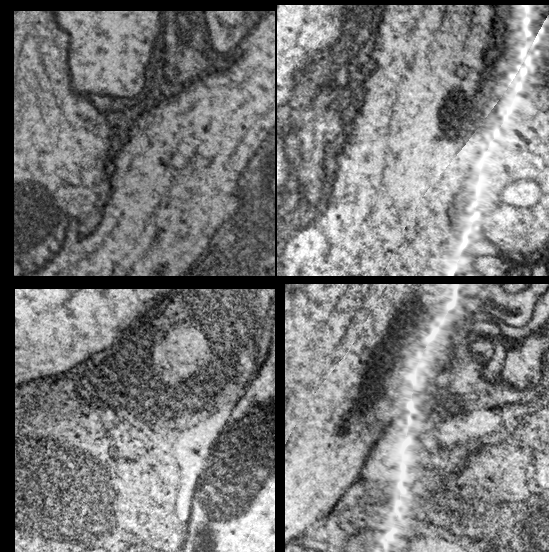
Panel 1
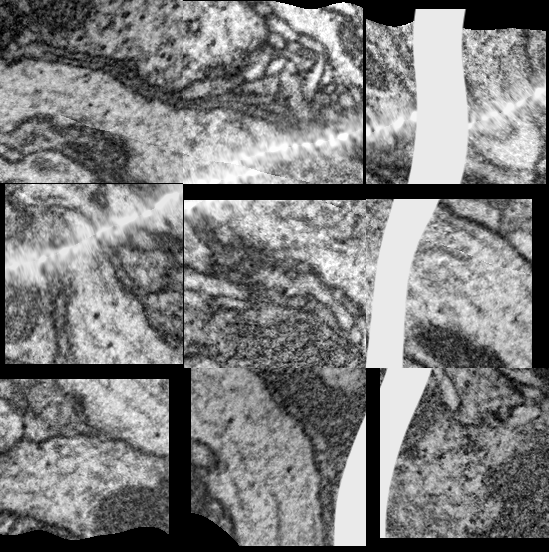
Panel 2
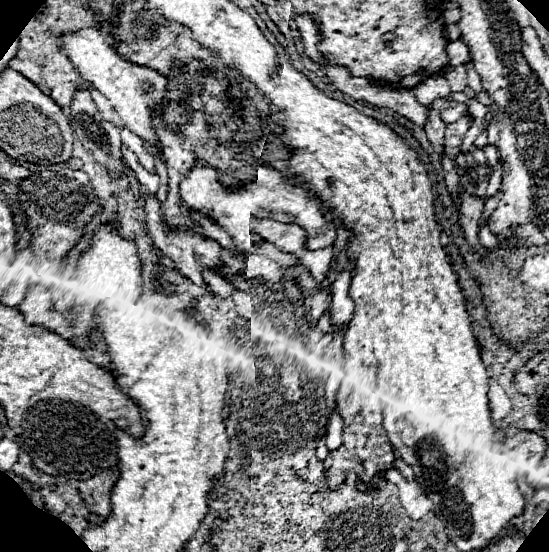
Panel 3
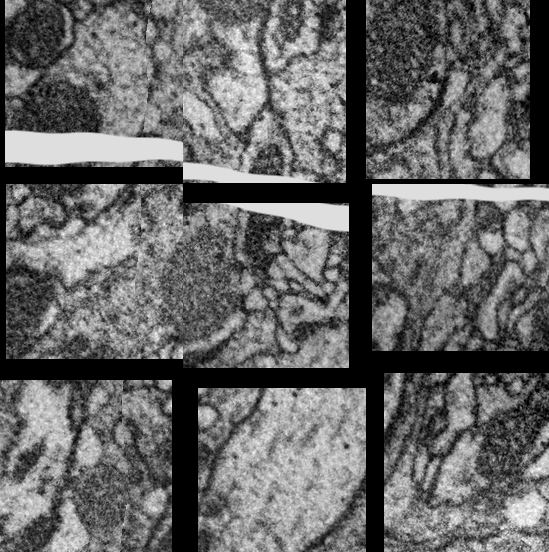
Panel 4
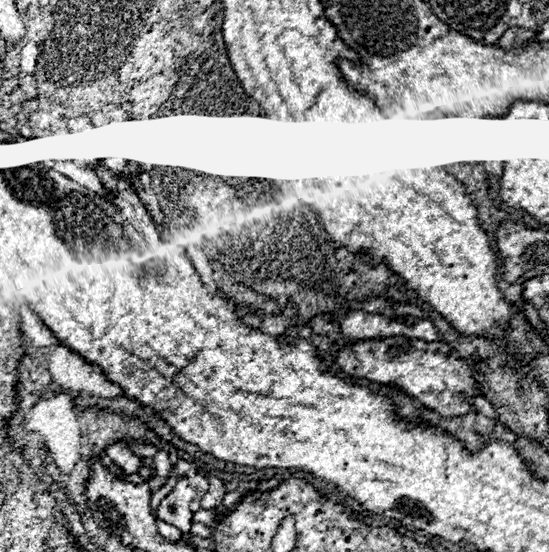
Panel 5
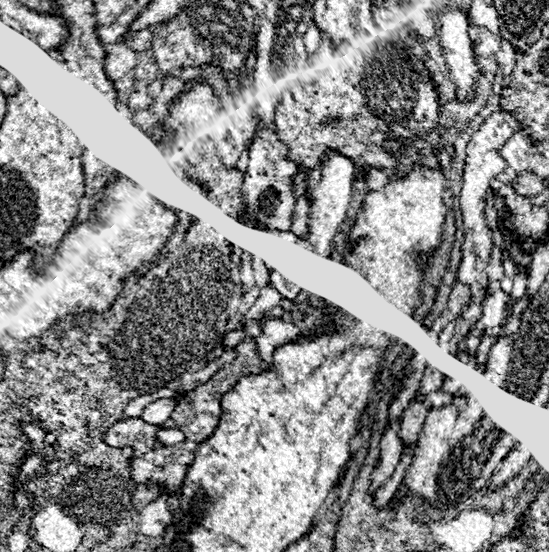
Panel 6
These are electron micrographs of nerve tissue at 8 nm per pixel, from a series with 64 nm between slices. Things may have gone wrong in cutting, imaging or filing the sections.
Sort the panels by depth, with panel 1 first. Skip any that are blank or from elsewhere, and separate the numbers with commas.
1, 5, 2, 3, 6, 4

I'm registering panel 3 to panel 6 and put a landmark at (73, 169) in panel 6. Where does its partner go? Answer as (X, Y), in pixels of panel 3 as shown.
(77, 362)

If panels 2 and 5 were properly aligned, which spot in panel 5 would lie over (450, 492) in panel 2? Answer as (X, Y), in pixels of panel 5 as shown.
(153, 36)

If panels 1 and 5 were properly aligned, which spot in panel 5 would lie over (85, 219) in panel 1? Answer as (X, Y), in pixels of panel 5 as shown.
(364, 77)

